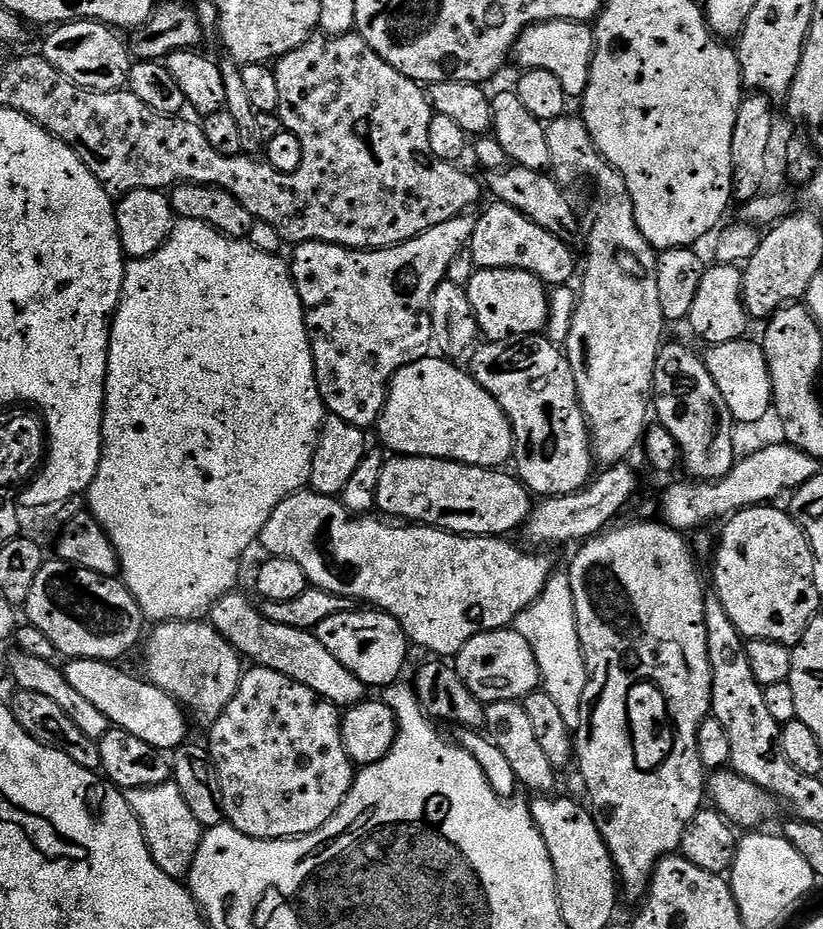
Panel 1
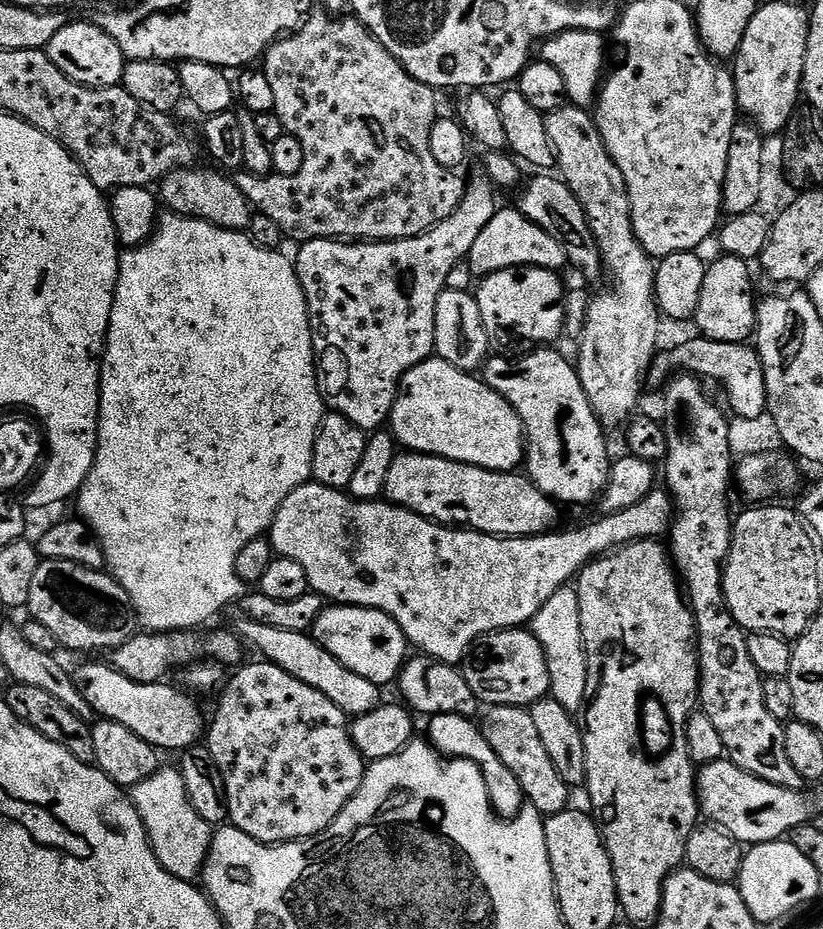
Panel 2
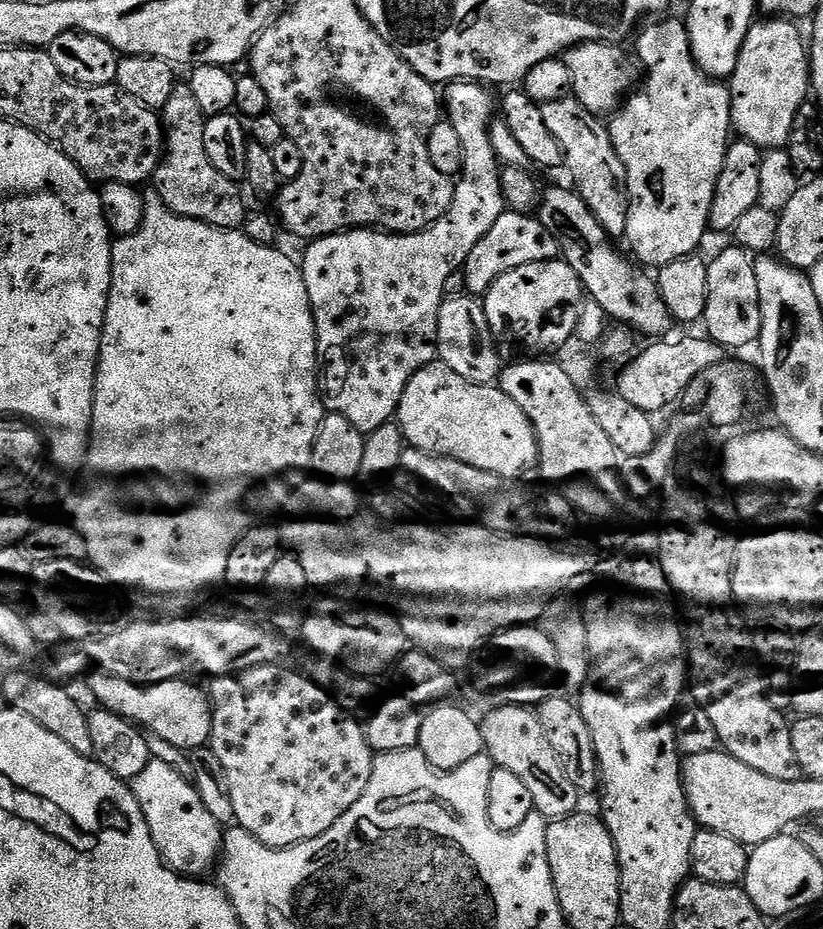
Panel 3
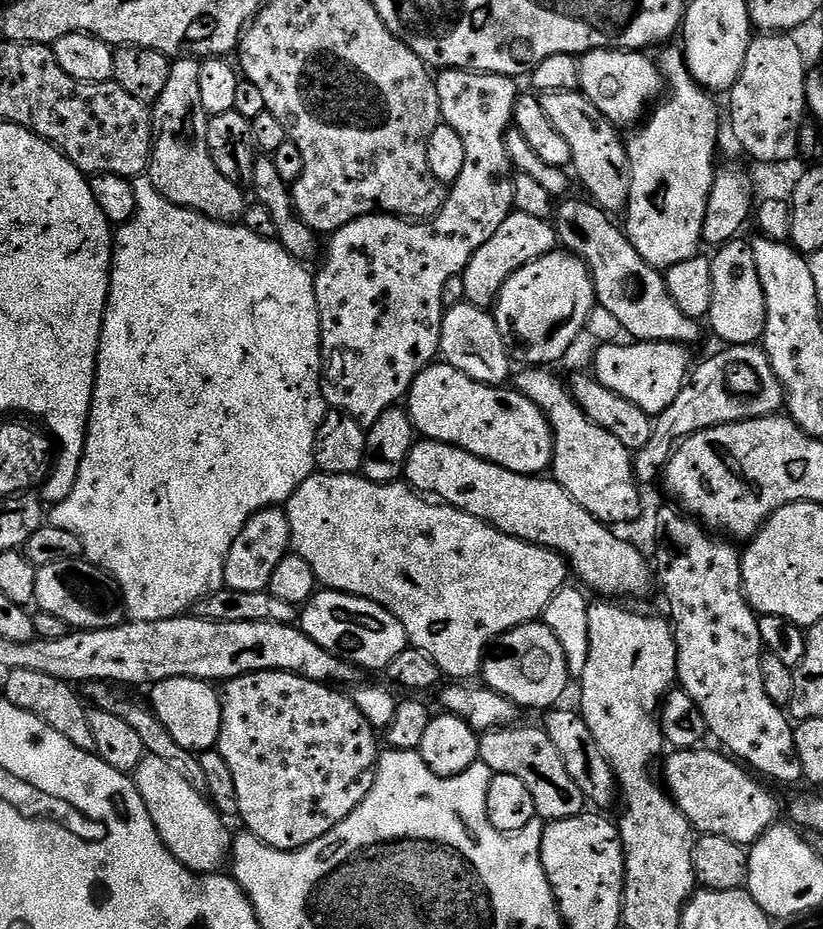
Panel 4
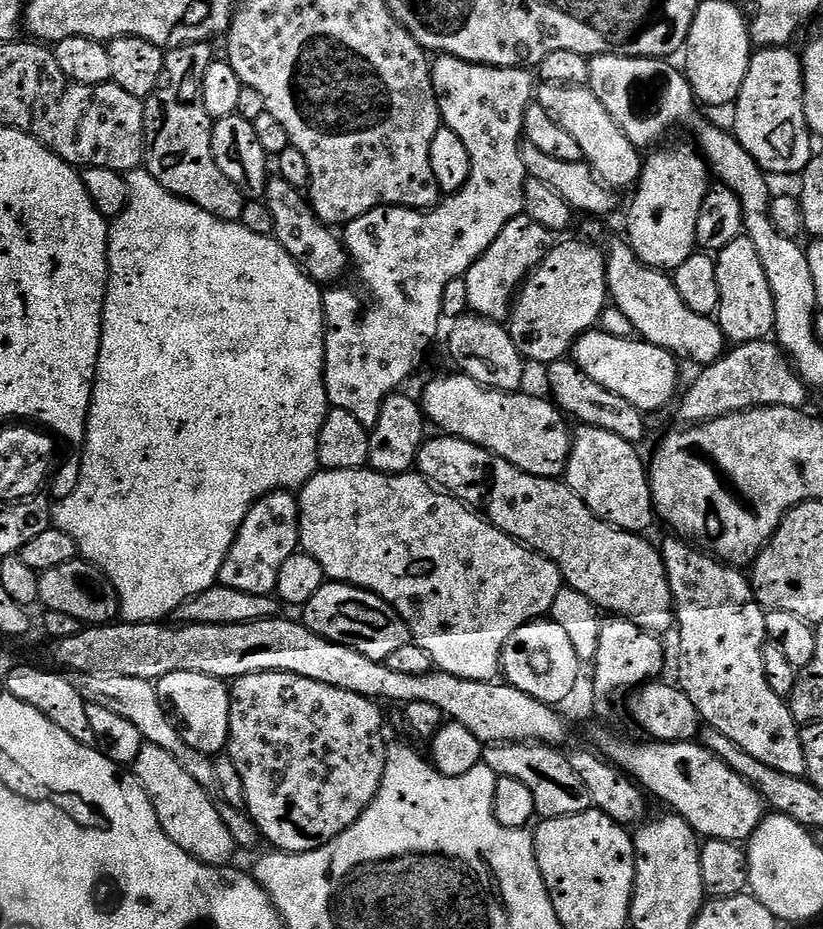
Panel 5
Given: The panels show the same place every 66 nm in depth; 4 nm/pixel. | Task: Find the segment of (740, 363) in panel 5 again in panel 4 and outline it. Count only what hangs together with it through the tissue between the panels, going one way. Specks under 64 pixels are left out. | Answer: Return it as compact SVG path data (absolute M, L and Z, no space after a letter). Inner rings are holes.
M733 344L721 347L721 352L713 354L691 369L684 389L655 417L650 442L634 454L636 482L647 486L661 479L668 459L676 450L676 445L696 432L717 428L723 424L733 424L743 420L757 420L763 416L775 416L785 407L784 387L780 385L770 364L768 353L756 344Z

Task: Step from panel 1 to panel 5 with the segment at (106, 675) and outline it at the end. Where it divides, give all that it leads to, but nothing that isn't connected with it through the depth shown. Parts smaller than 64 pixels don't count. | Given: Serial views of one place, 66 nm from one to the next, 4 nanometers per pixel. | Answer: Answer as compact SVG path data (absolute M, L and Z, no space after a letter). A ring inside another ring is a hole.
M166 674L161 680L155 681L158 702L162 702L162 710L172 720L172 725L180 731L182 738L191 748L202 754L215 757L228 747L228 731L230 730L230 688L227 683L210 674Z

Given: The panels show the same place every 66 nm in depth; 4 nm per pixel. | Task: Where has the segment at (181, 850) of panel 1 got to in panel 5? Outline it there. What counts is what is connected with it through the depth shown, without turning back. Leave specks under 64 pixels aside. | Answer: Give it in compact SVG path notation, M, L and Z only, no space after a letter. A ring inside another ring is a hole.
M145 743L136 761L130 766L137 782L146 790L154 810L158 814L160 831L168 835L182 850L186 850L194 859L204 864L224 866L229 863L232 851L237 851L237 844L232 840L230 830L222 822L216 809L217 801L166 750Z

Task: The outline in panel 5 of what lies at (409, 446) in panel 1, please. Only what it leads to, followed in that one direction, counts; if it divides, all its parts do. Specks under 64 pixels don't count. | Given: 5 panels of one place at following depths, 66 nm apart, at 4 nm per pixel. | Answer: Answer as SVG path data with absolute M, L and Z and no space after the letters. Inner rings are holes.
M463 374L440 376L424 388L422 407L427 423L437 424L449 436L457 436L471 444L477 444L495 456L501 456L518 470L531 476L549 478L563 477L564 468L568 465L568 455L572 452L572 432L569 421L551 399L543 400L540 396L527 396L524 390L514 392L495 392L493 388L481 387L470 377Z

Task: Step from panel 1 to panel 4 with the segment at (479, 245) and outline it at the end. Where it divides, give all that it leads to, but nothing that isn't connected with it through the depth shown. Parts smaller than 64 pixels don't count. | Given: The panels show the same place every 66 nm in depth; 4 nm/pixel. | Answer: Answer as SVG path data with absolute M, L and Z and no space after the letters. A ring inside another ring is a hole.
M512 211L506 218L506 222L498 226L494 238L490 238L486 246L479 248L464 268L462 275L465 301L485 310L491 309L495 305L502 286L510 278L510 274L522 270L522 266L534 262L539 256L557 251L557 248L556 230L548 220L530 218L530 214Z

